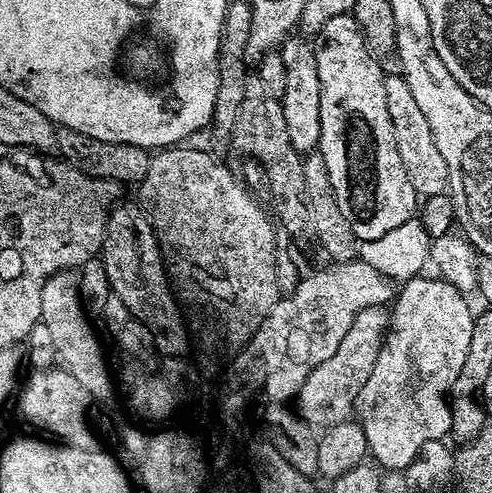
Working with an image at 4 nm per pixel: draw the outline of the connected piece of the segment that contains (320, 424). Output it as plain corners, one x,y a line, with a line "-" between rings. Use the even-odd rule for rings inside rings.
387,306
367,307
358,313
358,317
354,317
354,325
350,325
350,333
342,337
338,353
334,353
330,361
322,361
322,365
314,369
300,390
298,410
312,428
327,429
353,418
356,398
362,393
366,381
370,381
374,361
378,361
378,353
384,348
389,330
390,311

